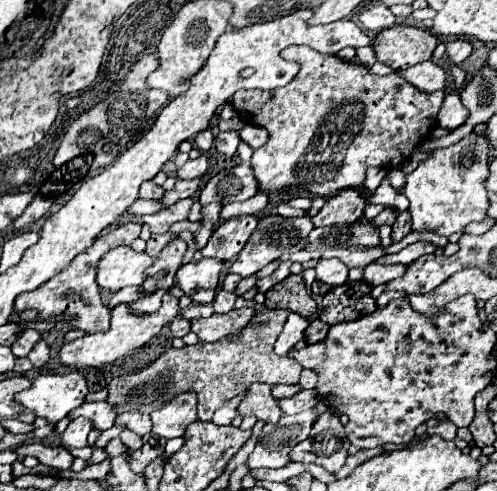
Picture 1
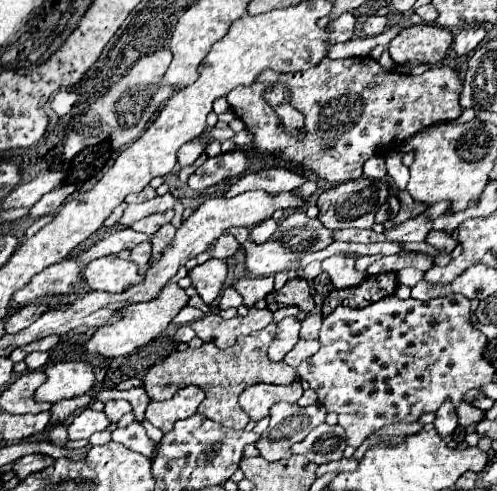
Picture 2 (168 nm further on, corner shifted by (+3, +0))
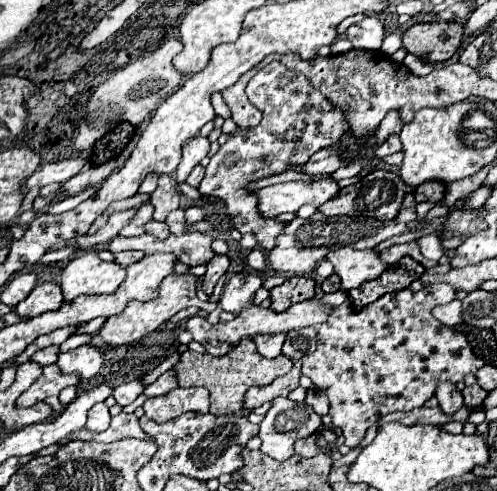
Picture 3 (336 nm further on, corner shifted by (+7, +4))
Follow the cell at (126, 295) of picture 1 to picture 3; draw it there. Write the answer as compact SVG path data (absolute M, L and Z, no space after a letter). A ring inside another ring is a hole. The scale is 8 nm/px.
M58 346L44 348L44 350L40 350L40 352L36 352L36 354L32 356L32 362L40 364L40 366L52 364L52 362L56 362L56 358L58 358L58 352L60 352L60 348L58 348Z

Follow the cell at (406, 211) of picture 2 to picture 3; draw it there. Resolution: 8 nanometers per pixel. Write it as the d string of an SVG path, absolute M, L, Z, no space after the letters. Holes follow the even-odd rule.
M424 182L424 186L418 186L414 190L414 200L416 202L432 202L438 204L444 196L444 186L440 186L440 182Z

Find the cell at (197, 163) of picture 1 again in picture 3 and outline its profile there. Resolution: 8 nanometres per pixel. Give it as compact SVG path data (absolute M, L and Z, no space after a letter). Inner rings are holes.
M280 62L266 64L248 82L246 94L252 104L262 110L264 118L256 128L236 130L230 140L220 146L220 150L210 158L198 190L206 196L222 198L228 206L226 214L236 224L234 228L242 234L254 232L258 246L270 250L276 244L276 236L284 230L284 224L256 214L256 198L252 198L252 192L244 190L246 184L262 176L284 172L288 166L304 164L314 152L338 142L348 132L348 124L340 110L332 108L318 90L312 90L310 82L302 74L284 68Z

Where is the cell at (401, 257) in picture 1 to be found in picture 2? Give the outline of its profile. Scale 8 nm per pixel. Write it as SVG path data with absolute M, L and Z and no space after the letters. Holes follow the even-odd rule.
M430 230L426 242L446 254L450 254L458 246L458 240L454 240L452 232L446 232L446 230Z

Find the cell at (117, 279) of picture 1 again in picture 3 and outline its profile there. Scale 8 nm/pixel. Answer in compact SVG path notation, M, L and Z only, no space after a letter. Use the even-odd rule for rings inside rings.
M88 252L68 262L62 270L60 282L64 300L80 294L112 294L124 282L124 266L118 262L104 262L98 254Z

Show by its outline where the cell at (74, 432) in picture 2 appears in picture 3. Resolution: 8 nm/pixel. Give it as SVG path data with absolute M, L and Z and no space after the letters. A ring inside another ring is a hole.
M96 404L88 410L88 422L86 422L88 430L102 432L104 428L108 428L108 424L110 424L110 414L106 404Z

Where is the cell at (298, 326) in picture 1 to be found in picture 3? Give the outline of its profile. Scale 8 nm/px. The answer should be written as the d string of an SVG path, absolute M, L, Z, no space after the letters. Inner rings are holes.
M260 334L260 336L254 336L252 340L254 340L258 352L264 358L276 358L280 354L280 350L282 350L286 334Z

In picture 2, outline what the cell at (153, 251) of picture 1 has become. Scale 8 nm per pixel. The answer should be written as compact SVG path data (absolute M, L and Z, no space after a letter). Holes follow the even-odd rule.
M142 242L142 244L138 244L138 246L130 252L130 260L134 260L140 268L150 260L150 256L152 256L150 242Z

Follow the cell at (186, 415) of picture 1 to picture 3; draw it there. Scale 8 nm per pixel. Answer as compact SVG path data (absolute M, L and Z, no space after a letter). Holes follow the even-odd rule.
M174 388L164 396L148 398L144 402L144 414L154 422L168 422L184 412L208 412L210 400L204 388Z

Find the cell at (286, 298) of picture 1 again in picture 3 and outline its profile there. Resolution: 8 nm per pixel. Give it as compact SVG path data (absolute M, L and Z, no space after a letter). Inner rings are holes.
M294 276L288 278L282 286L270 290L270 308L276 312L284 312L288 306L310 300L314 296L314 280L308 276Z

